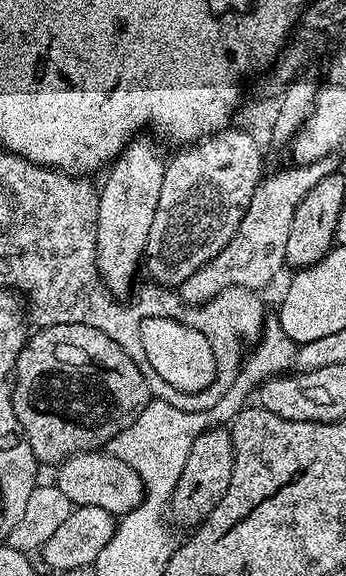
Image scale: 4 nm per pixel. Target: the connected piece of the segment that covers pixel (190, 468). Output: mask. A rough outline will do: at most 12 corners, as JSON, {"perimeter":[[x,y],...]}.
{"perimeter":[[230,427],[193,442],[177,478],[170,519],[202,524],[233,478]]}

